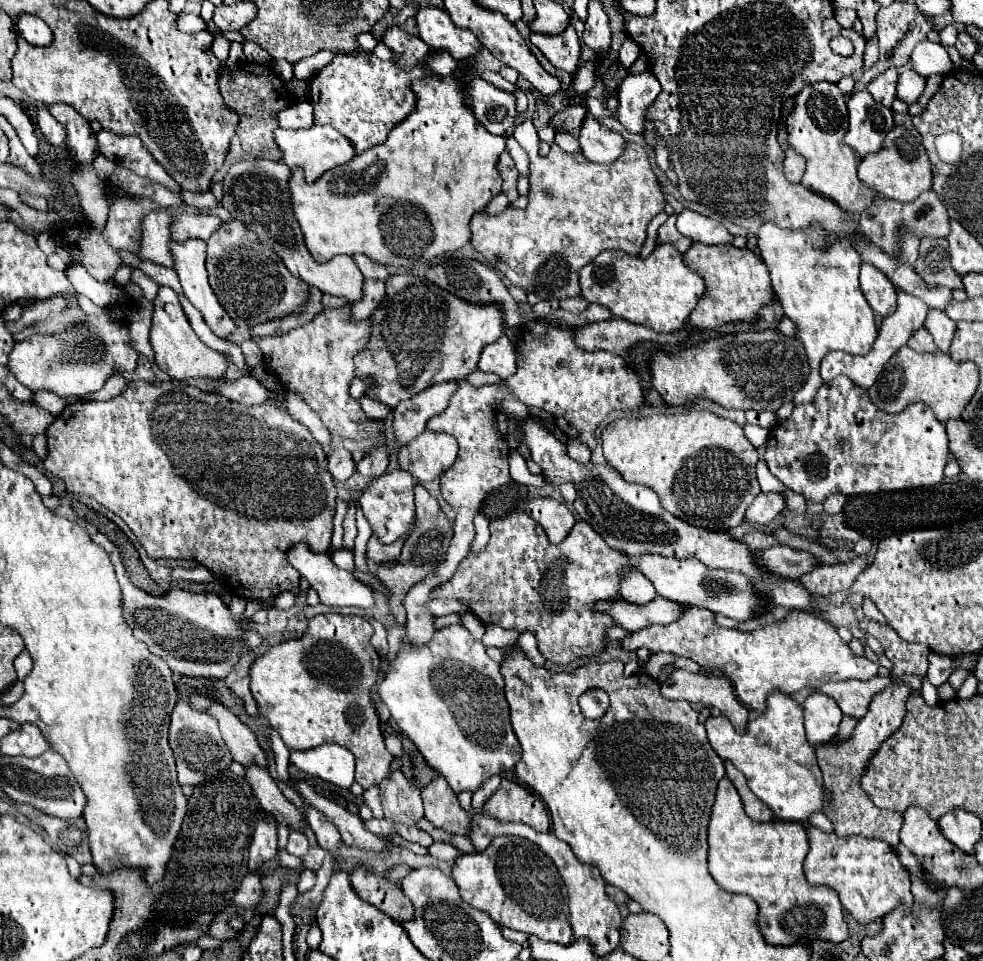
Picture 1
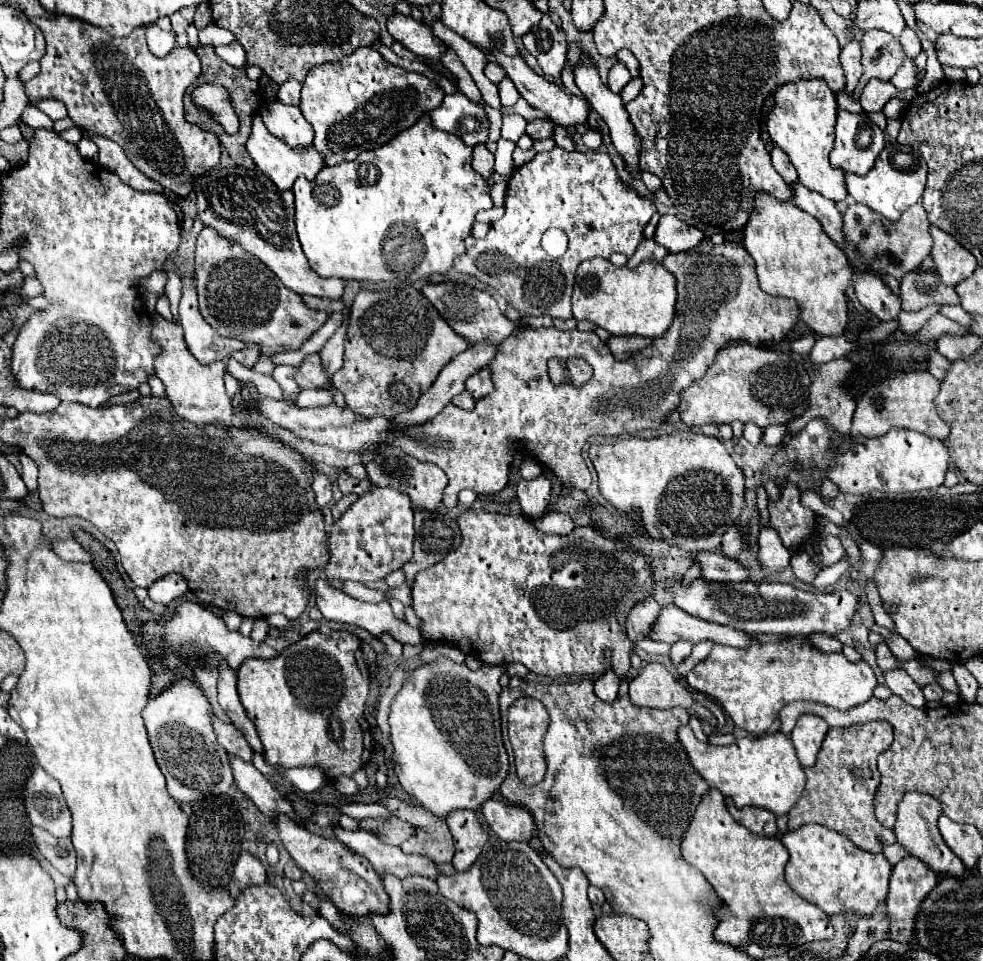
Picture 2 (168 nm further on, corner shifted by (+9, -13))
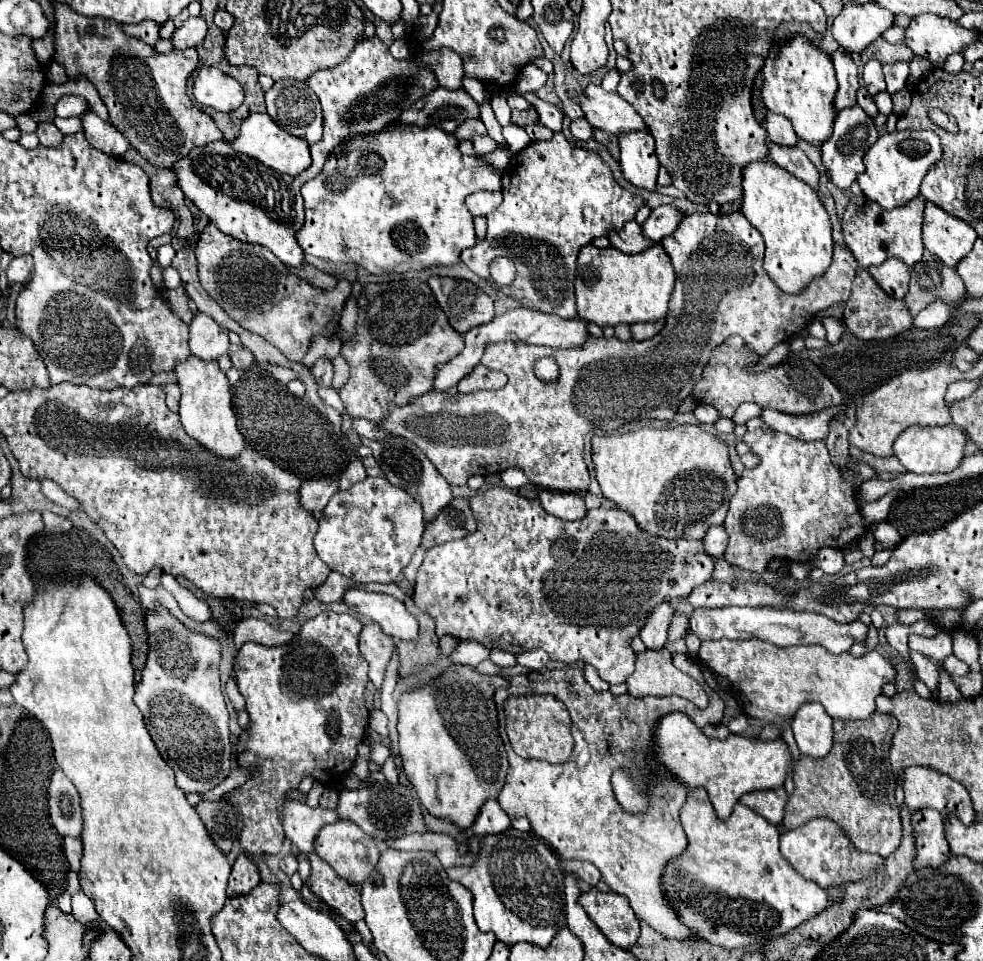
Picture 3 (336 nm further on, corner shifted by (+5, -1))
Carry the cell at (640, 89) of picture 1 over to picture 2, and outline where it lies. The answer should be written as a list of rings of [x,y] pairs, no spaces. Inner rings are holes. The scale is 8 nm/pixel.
[[[632,78],[632,80],[624,86],[624,90],[622,90],[620,94],[624,94],[624,104],[628,104],[628,102],[634,100],[640,92],[642,92],[642,80],[640,80],[640,78]]]

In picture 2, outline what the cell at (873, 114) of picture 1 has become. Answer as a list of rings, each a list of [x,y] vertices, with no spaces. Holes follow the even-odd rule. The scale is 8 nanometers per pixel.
[[[838,110],[836,122],[836,142],[830,152],[830,162],[834,168],[846,174],[866,174],[874,166],[876,156],[884,148],[882,130],[866,116]]]

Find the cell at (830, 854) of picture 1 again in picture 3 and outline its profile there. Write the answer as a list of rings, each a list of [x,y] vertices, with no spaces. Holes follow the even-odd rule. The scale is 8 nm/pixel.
[[[812,818],[804,826],[784,832],[780,836],[780,852],[798,874],[816,882],[824,890],[844,886],[848,882],[866,882],[884,866],[882,856],[858,850],[844,834],[844,830],[830,818]]]

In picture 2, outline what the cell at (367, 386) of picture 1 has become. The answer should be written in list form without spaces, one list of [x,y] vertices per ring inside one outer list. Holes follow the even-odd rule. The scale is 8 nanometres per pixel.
[[[302,390],[296,398],[298,406],[322,406],[330,402],[332,402],[332,394],[324,390]]]

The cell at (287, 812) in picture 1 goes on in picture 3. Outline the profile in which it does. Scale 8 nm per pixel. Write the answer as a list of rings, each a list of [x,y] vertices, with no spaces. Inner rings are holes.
[[[338,820],[336,824],[322,826],[314,840],[314,854],[318,854],[326,864],[330,864],[340,878],[344,878],[346,882],[352,882],[356,886],[364,884],[366,880],[372,880],[374,884],[378,884],[378,880],[382,880],[376,870],[380,850],[376,846],[374,838],[370,838],[362,828],[354,826],[352,822]]]

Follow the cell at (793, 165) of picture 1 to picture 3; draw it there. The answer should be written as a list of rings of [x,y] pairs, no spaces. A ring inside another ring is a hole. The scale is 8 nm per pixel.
[[[770,114],[766,116],[766,132],[768,132],[768,140],[772,144],[778,144],[778,146],[788,146],[788,148],[794,148],[798,146],[798,136],[792,128],[792,124],[782,118],[780,114]]]

